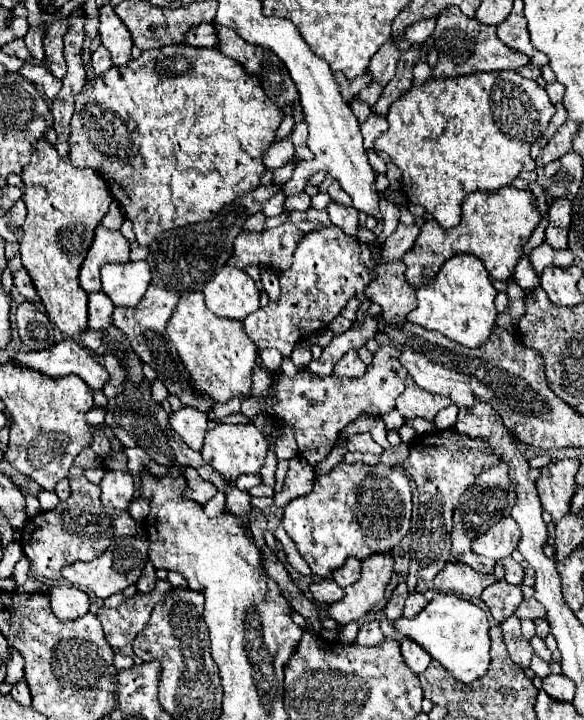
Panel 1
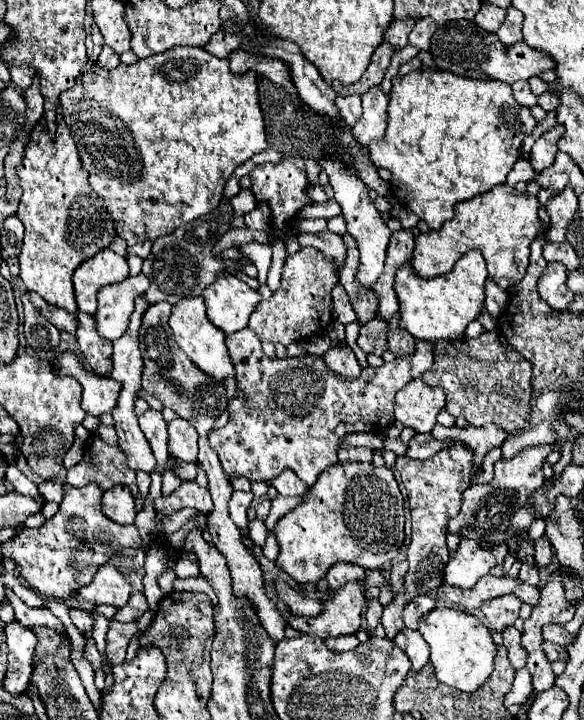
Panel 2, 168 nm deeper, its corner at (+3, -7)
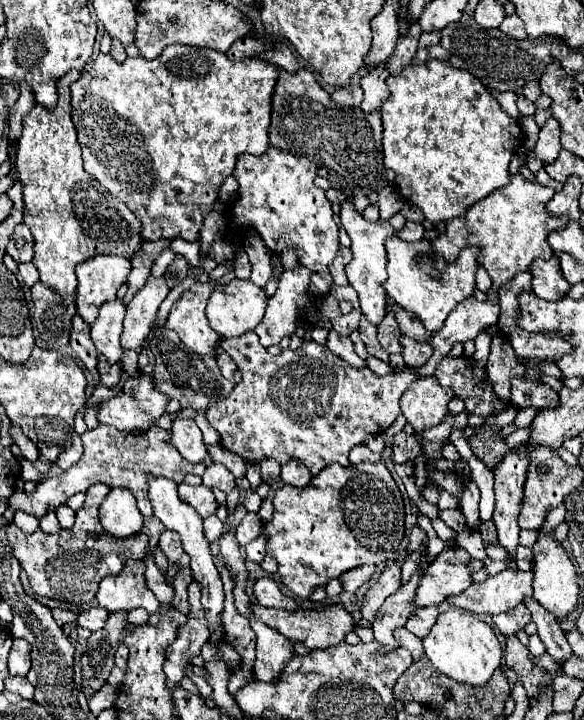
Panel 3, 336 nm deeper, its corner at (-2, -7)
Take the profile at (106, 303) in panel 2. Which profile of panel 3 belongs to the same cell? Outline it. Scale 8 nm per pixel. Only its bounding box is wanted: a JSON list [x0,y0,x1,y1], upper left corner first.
[91,301,127,365]

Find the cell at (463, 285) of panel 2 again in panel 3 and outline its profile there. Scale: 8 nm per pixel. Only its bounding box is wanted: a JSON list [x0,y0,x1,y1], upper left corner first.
[383,235,479,333]

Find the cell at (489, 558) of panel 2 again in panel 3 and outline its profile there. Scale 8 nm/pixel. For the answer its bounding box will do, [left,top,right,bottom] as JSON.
[413,541,473,607]

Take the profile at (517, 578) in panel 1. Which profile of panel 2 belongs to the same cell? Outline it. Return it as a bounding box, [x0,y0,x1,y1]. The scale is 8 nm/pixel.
[514,583,540,605]

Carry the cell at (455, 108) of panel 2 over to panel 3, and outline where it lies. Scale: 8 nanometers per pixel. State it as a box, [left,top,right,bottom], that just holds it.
[379,59,523,223]

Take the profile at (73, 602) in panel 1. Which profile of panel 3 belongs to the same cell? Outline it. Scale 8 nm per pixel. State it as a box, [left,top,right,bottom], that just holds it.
[77,607,109,631]

